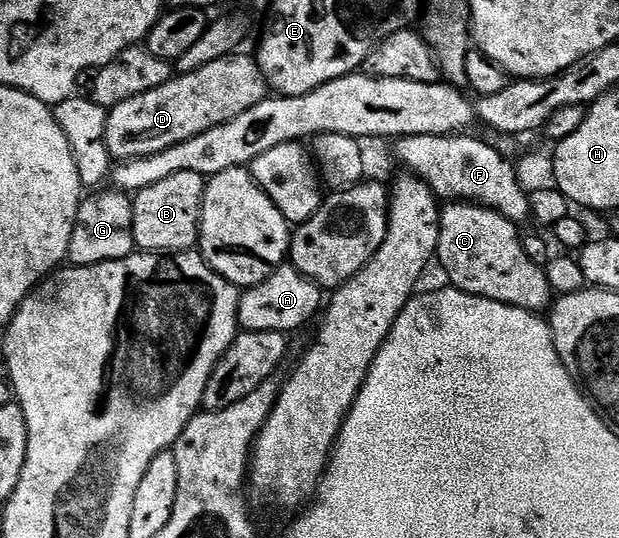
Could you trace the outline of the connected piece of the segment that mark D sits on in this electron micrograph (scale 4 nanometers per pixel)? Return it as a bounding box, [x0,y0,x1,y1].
[106,52,268,160]

